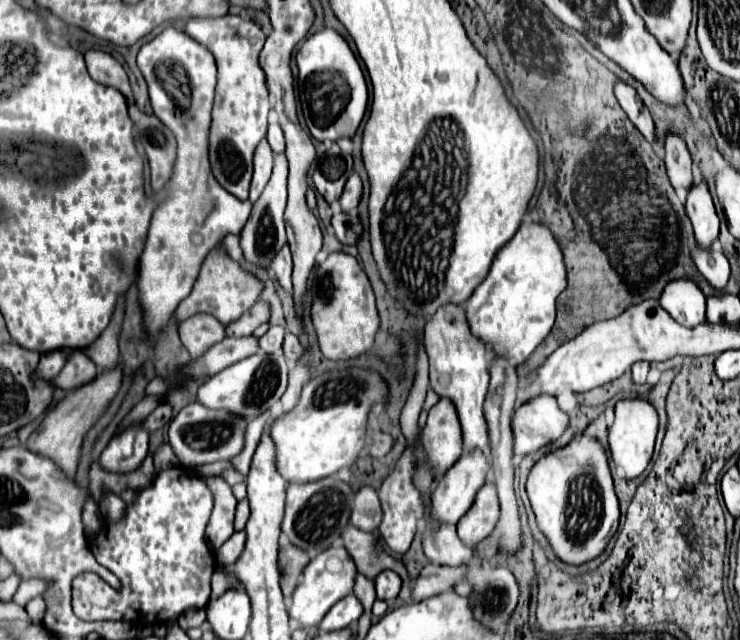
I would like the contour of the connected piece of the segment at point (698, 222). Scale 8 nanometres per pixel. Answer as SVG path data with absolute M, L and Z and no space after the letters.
M692 185L686 199L686 213L694 225L696 243L700 247L710 247L718 237L718 215L708 185Z

